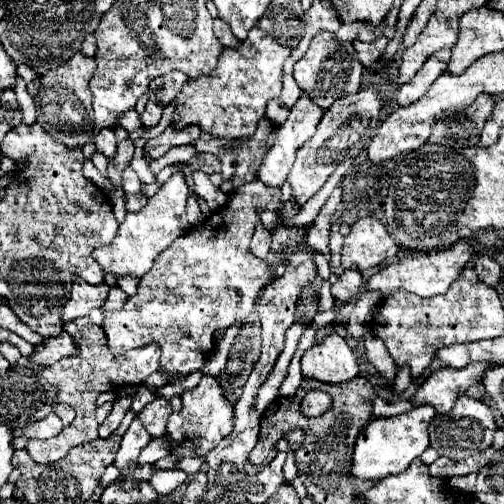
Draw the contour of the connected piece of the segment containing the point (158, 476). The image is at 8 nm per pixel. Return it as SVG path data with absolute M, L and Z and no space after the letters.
M174 468L174 470L160 470L160 472L152 474L150 482L152 482L152 486L156 488L158 494L168 496L168 494L172 494L176 490L176 486L188 482L188 474L184 474L178 468Z

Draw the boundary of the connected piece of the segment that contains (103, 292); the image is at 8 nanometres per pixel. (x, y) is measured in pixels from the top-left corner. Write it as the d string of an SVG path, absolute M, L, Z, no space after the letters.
M80 278L74 280L72 286L72 296L64 306L64 314L62 314L62 324L72 322L78 316L86 316L92 308L102 308L106 296L108 296L108 286L102 282L98 286L92 284L84 284Z

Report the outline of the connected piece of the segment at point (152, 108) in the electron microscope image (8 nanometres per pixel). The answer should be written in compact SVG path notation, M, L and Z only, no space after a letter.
M146 104L146 110L144 110L144 114L142 114L142 122L144 122L144 126L146 128L152 128L152 126L156 126L158 122L160 122L160 118L162 118L163 106L158 106L158 104Z

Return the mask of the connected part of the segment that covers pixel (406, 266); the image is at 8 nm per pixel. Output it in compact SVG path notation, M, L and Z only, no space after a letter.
M460 240L456 242L452 248L448 250L440 250L440 252L430 252L430 254L422 254L422 256L408 256L402 258L396 264L390 264L382 270L378 270L370 280L368 280L368 290L376 290L382 296L388 296L388 292L392 290L406 290L406 292L414 292L422 298L430 298L436 294L444 294L452 282L460 276L460 272L466 268L466 264L472 260L474 254L478 254L478 242L476 240Z

